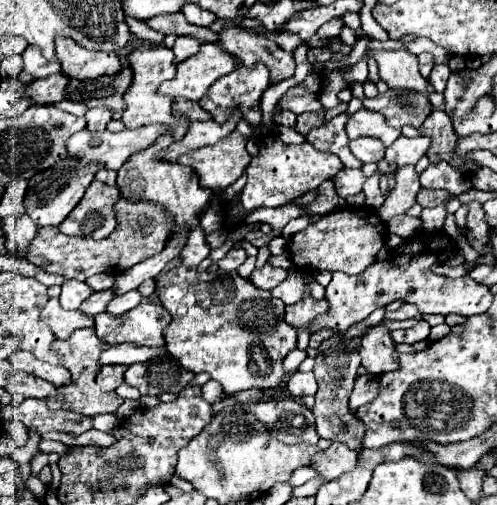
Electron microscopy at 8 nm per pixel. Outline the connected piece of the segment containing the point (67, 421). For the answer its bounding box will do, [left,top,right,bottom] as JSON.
[16,399,92,435]

